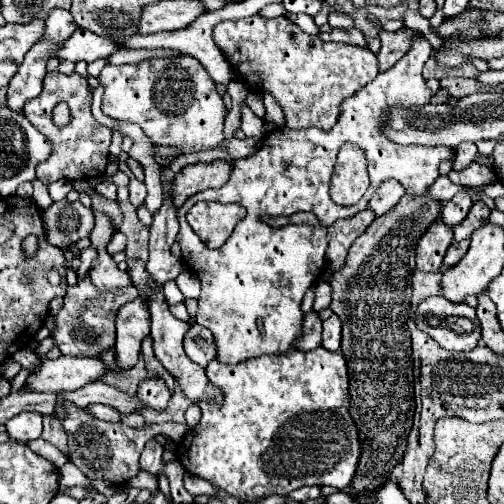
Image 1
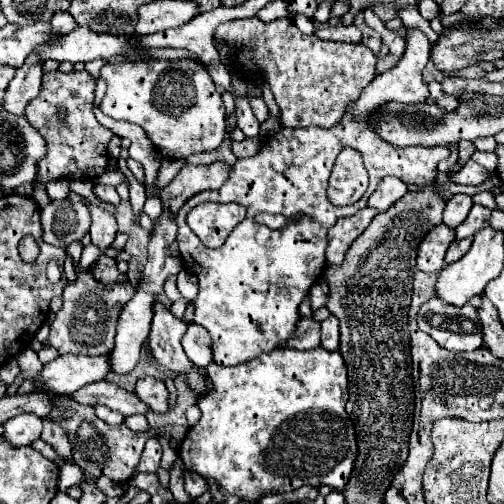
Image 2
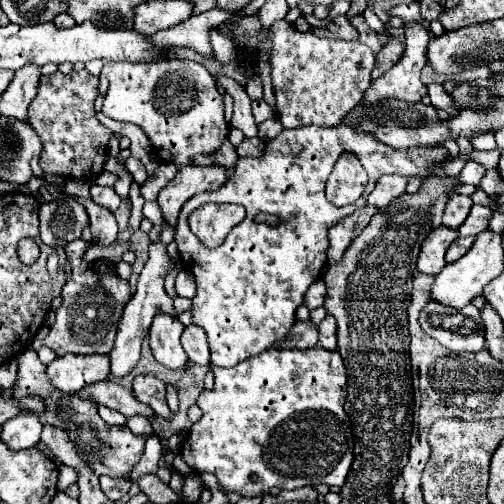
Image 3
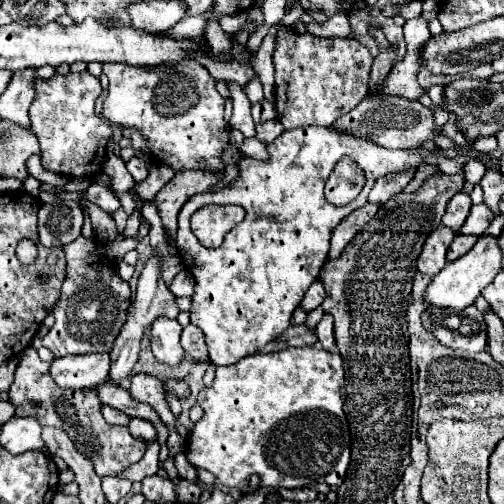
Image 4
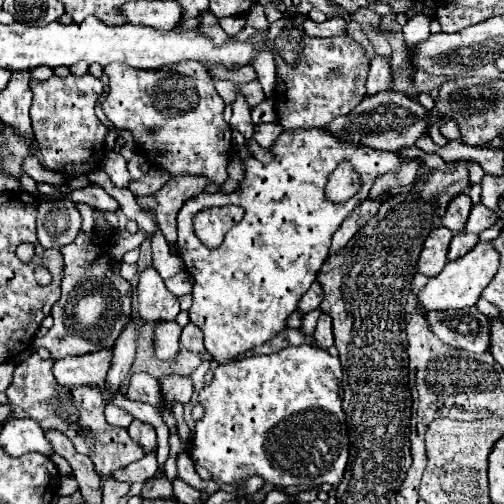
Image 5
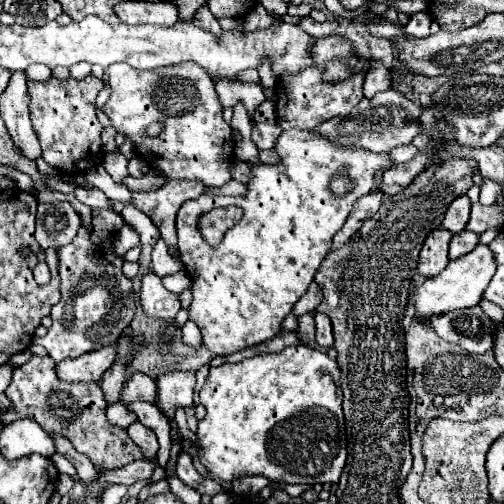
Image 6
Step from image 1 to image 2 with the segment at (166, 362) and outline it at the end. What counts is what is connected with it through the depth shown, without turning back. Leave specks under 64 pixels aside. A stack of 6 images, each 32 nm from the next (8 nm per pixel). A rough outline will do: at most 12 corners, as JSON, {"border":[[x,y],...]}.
{"border":[[156,304],[150,342],[164,368],[186,378],[196,398],[212,392],[184,354],[188,324]]}

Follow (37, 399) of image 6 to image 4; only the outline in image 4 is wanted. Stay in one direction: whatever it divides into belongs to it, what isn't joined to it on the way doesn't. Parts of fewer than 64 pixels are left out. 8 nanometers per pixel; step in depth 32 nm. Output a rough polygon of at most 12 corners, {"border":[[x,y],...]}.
{"border":[[34,348],[20,356],[16,416],[60,422],[98,476],[144,456],[144,440],[108,426],[94,390],[62,390]]}

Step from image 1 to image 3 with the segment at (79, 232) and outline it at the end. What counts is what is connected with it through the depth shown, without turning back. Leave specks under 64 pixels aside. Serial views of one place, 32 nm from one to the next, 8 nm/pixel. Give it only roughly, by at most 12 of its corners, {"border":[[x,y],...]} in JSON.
{"border":[[72,200],[40,206],[40,236],[48,246],[78,240],[90,224]]}

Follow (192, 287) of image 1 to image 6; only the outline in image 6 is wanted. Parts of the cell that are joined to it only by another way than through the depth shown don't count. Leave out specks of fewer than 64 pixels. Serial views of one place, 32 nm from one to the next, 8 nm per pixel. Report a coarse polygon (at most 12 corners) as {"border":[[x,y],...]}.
{"border":[[184,270],[162,278],[164,286],[174,294],[182,294],[192,286]]}

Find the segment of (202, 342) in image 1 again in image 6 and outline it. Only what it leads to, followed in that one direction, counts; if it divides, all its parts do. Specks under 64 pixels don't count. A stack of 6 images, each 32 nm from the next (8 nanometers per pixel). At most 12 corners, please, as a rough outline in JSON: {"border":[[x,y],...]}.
{"border":[[188,320],[182,326],[186,346],[198,350],[202,346],[200,328]]}

